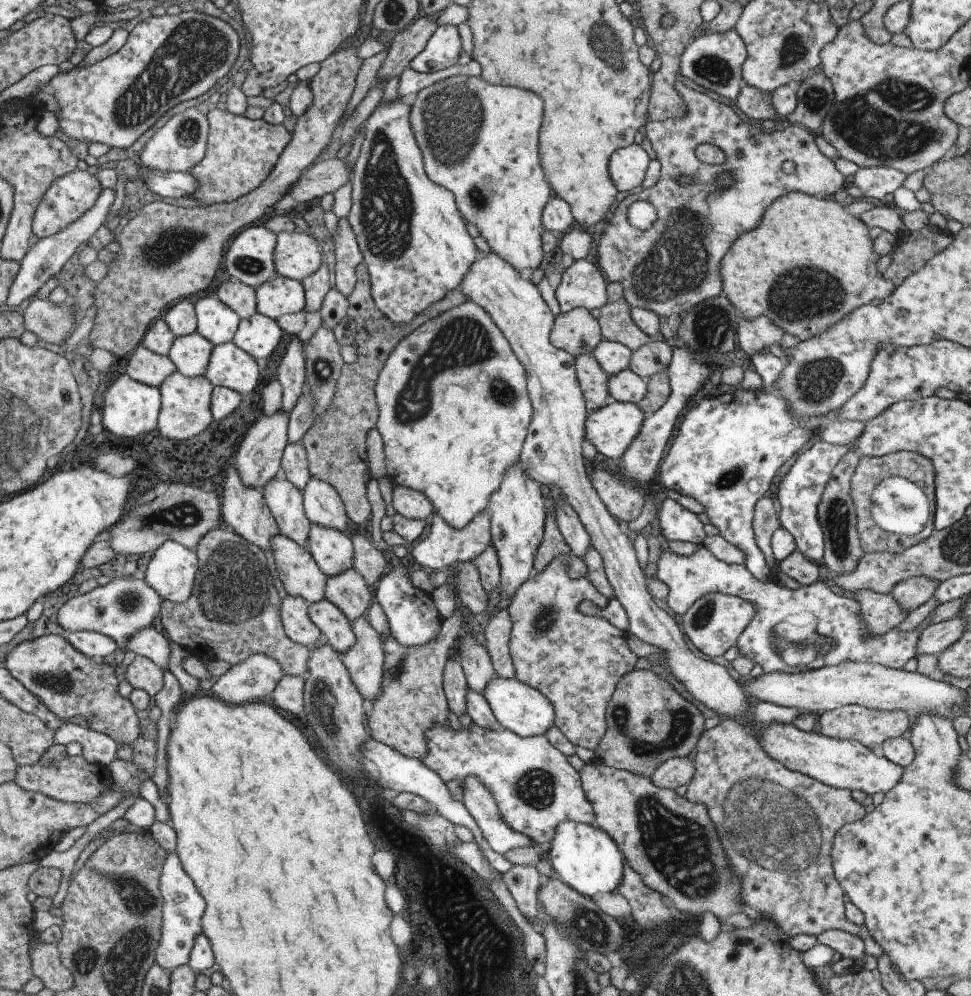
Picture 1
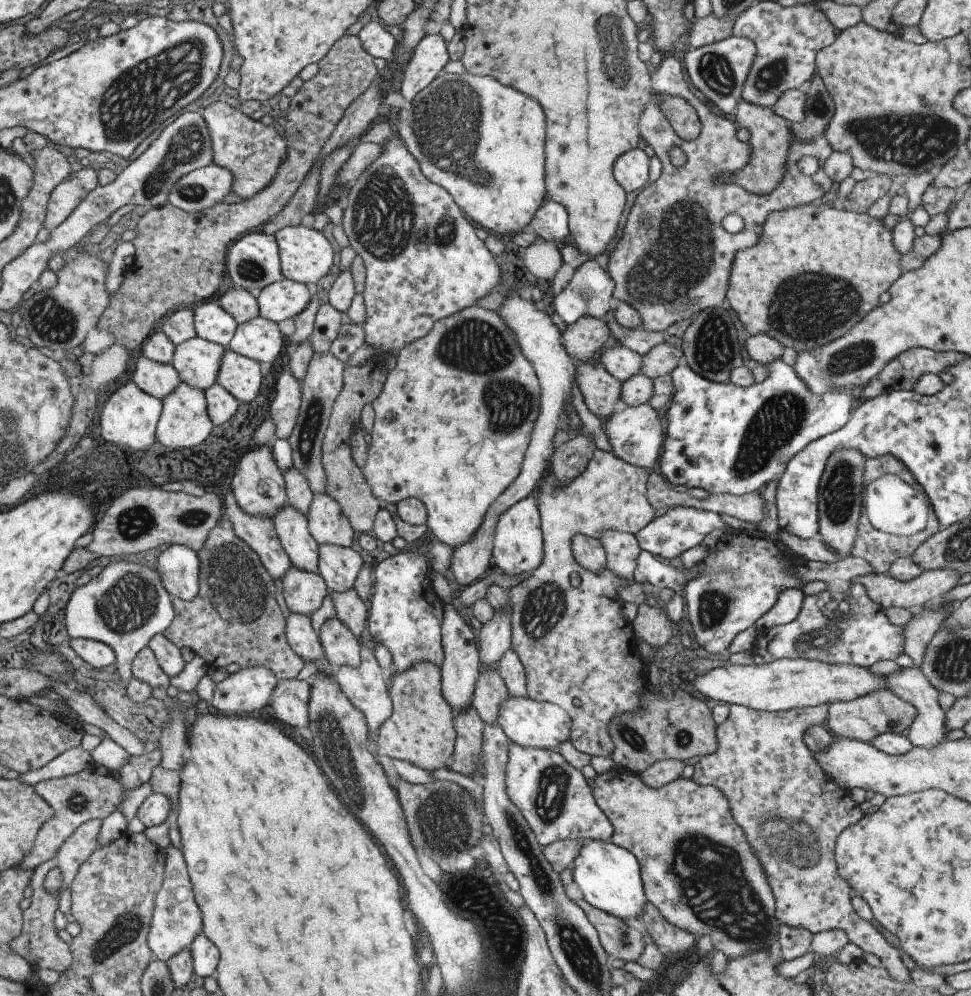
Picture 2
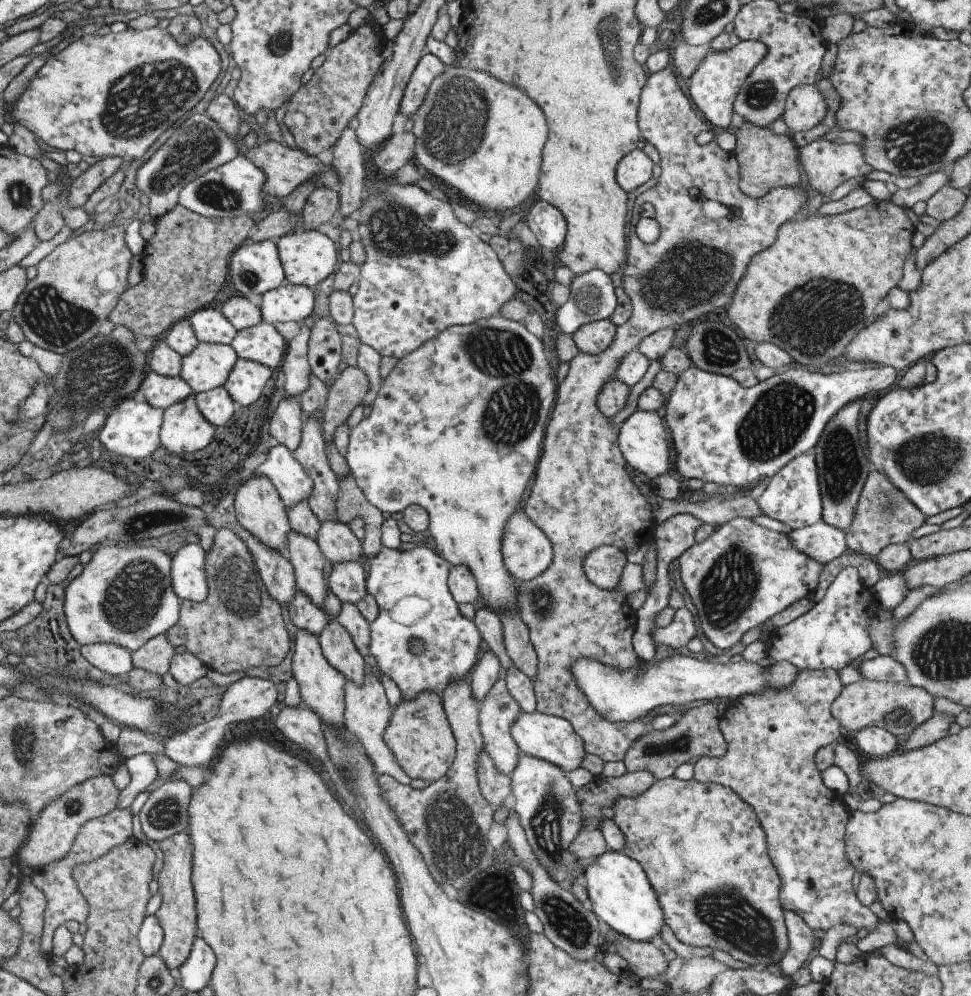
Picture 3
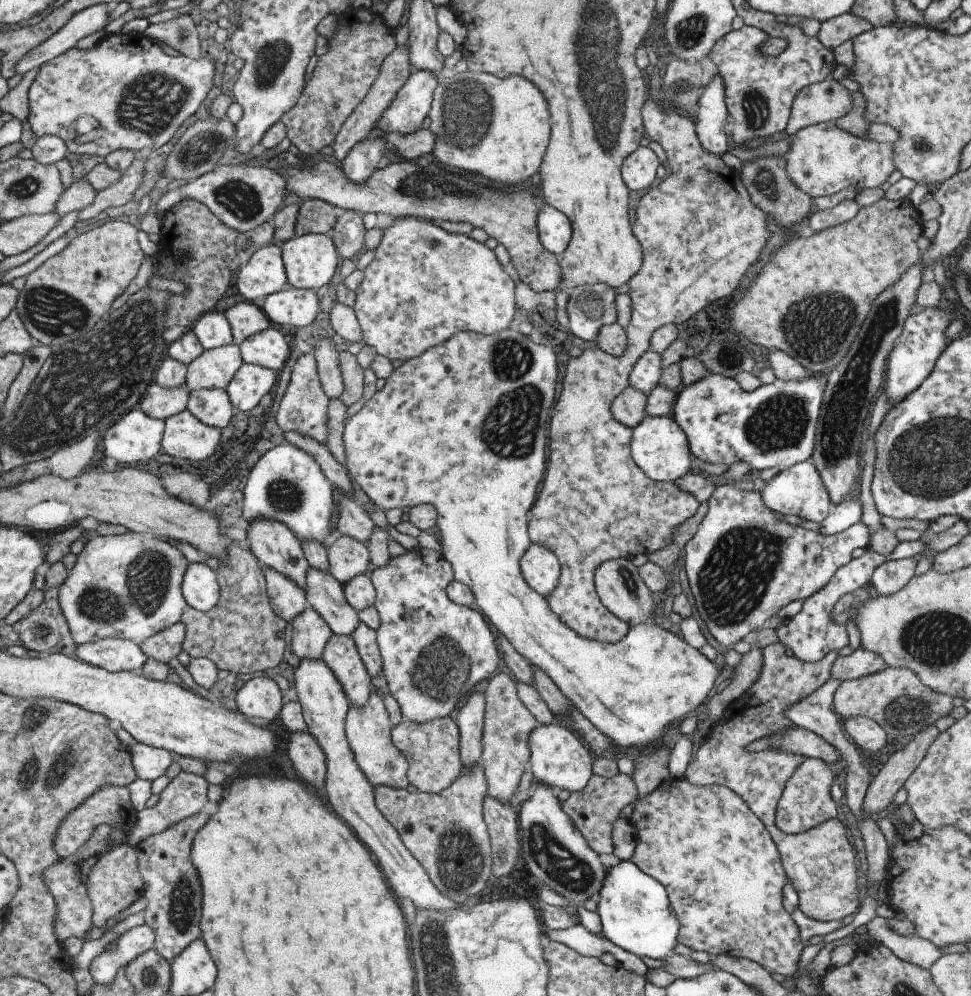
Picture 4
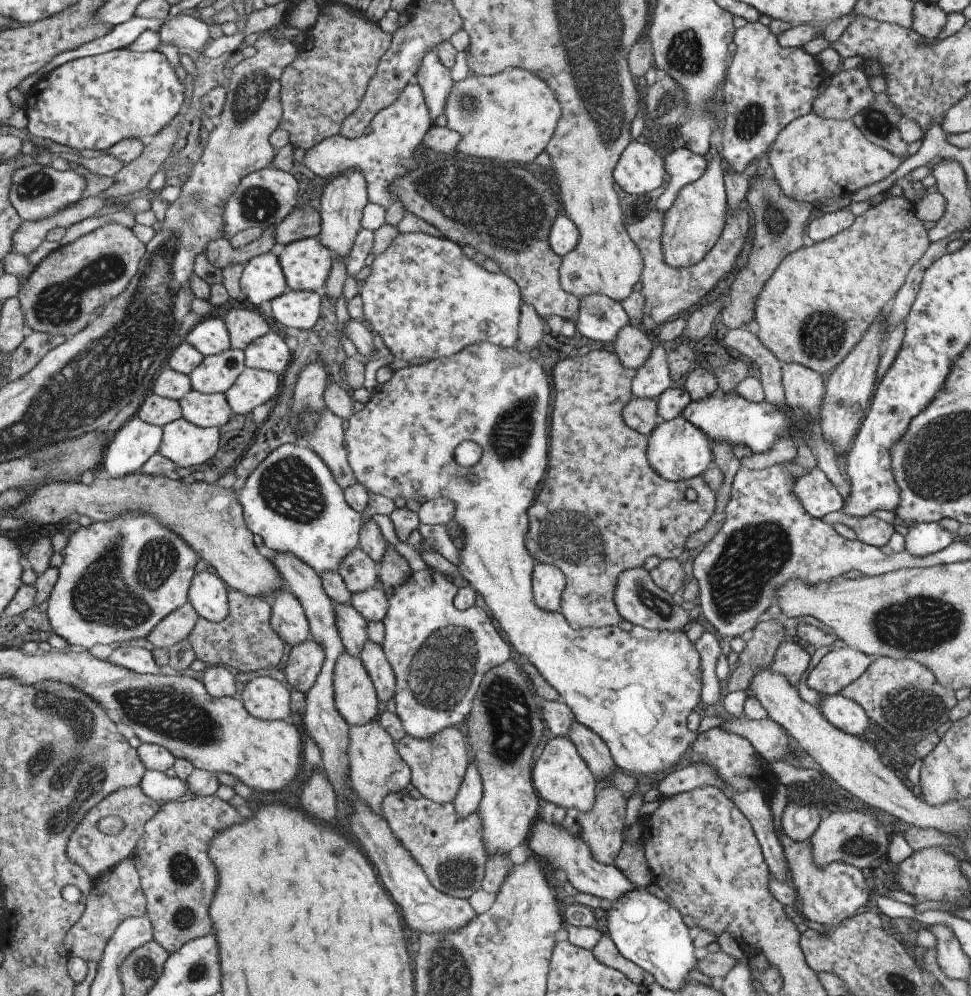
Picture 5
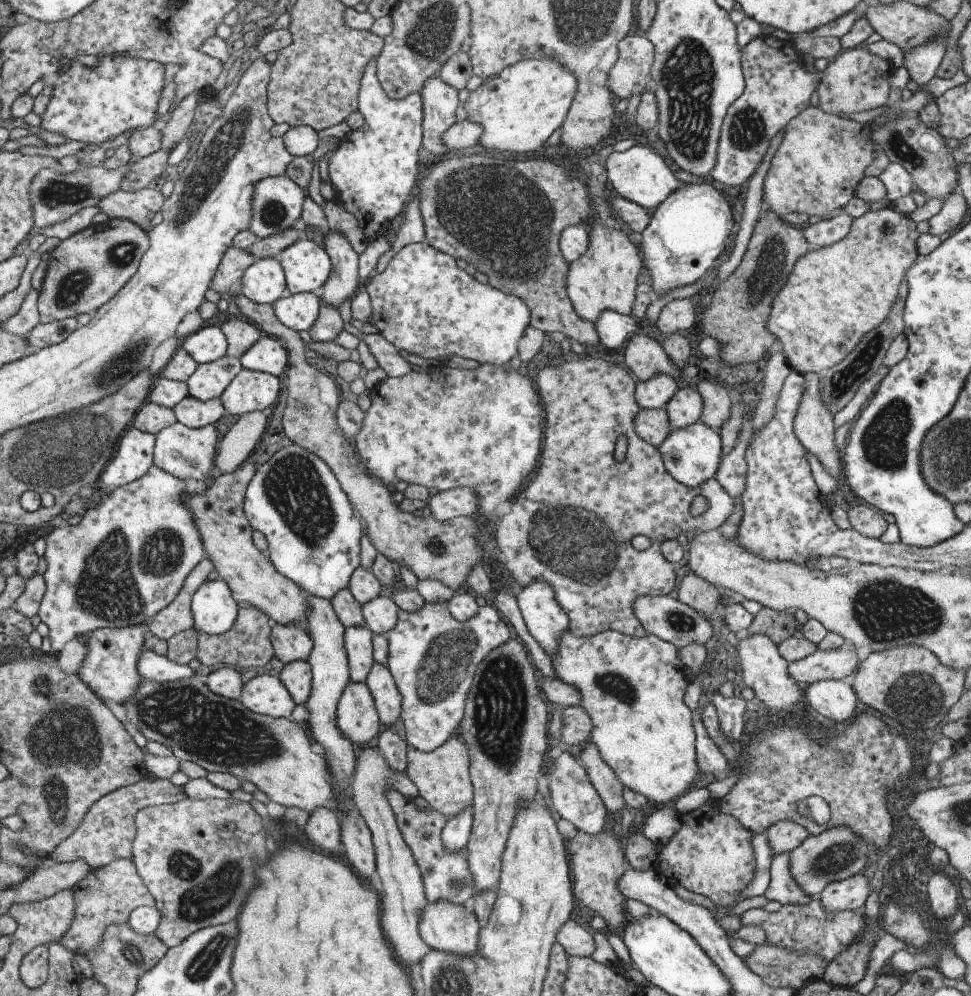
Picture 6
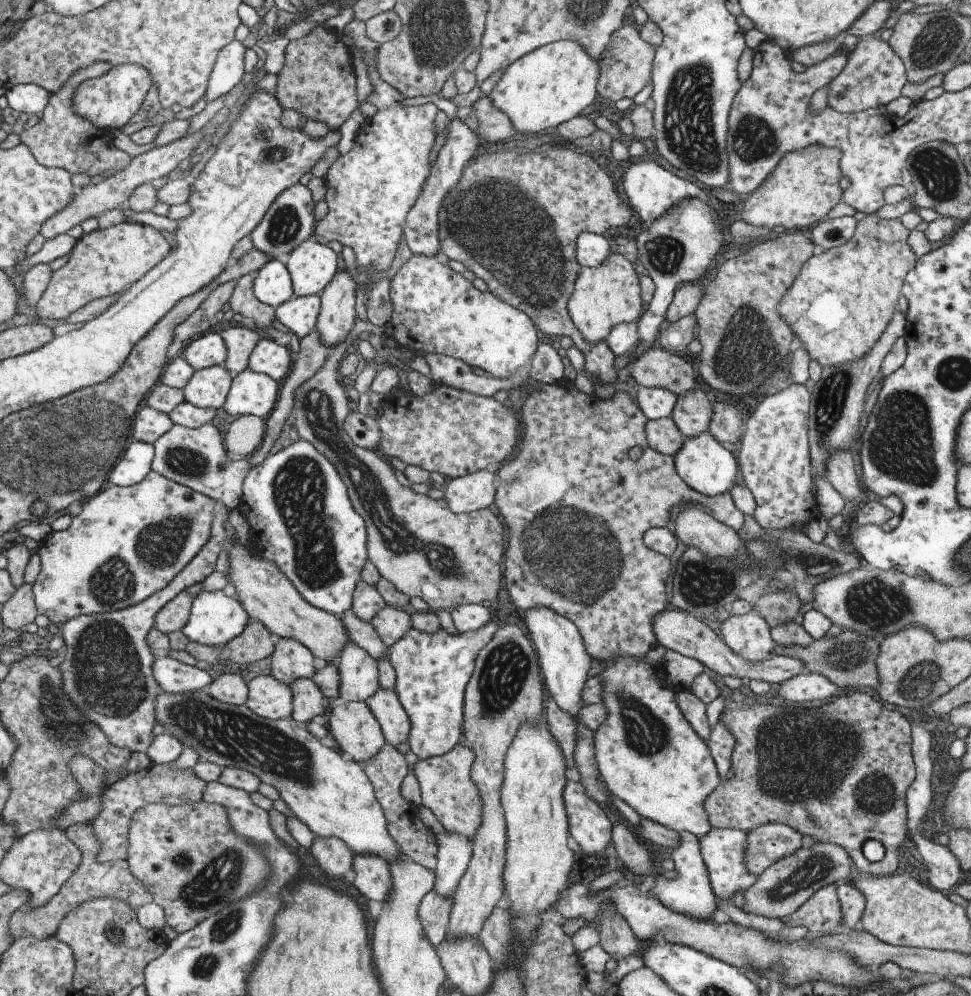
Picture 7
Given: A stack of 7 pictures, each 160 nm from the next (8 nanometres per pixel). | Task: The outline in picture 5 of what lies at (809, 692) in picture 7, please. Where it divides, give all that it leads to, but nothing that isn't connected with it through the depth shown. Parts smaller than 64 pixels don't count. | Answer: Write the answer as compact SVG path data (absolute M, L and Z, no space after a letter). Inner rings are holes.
M843 694L821 695L817 708L831 726L851 736L861 736L869 728L869 720L859 704Z

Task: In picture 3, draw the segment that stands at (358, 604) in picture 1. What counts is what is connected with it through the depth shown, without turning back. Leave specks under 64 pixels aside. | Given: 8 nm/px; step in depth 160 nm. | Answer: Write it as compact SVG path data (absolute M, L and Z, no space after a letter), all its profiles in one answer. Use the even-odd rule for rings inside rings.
M342 602L336 621L349 633L353 644L364 657L368 654L368 622L361 616L356 604Z

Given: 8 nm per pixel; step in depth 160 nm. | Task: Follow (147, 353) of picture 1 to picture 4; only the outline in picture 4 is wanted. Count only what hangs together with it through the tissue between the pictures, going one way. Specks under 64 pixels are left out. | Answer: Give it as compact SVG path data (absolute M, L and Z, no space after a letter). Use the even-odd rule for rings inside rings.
M151 382L140 398L137 408L147 416L165 420L186 408L188 392L185 386L170 389Z

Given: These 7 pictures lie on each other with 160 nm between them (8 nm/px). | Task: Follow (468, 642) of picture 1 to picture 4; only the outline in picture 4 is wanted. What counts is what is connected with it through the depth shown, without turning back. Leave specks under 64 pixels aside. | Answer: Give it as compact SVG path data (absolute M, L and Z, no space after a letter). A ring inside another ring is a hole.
M499 672L487 681L484 694L480 764L486 778L486 792L490 797L505 801L516 809L521 799L513 795L521 774L527 769L529 751L527 737L537 726L533 715L517 698L515 682Z

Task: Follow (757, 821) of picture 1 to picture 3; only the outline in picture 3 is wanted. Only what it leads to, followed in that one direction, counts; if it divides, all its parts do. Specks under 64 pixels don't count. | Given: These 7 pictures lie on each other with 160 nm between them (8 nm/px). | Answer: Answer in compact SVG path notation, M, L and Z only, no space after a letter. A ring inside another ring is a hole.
M813 669L798 670L798 675L795 677L794 683L782 691L771 691L766 689L759 695L747 695L741 699L737 699L730 702L725 708L724 712L719 717L719 730L723 735L726 742L726 751L723 756L717 757L700 757L695 764L693 764L692 779L700 783L717 783L725 785L730 788L751 810L755 813L761 828L765 835L765 842L767 845L767 854L771 864L774 866L775 872L779 877L779 902L783 910L791 911L796 914L805 922L805 924L816 934L820 935L826 930L829 930L835 925L849 925L859 928L865 928L865 930L873 930L875 924L877 924L878 918L873 915L873 912L868 907L863 906L859 900L857 900L851 880L853 880L854 868L847 862L844 855L844 830L850 817L850 812L841 800L841 795L837 794L834 790L829 790L821 780L820 772L816 767L814 761L815 752L819 750L823 745L832 745L839 738L840 724L831 716L830 704L832 700L841 692L843 685L846 682L839 672L831 669L823 669L815 671Z

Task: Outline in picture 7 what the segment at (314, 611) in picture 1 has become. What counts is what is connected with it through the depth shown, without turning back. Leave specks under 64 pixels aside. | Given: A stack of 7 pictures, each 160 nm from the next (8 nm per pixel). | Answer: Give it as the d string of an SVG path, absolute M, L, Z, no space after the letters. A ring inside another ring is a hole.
M343 702L331 708L327 731L335 745L353 762L364 765L383 748L379 724L364 702Z

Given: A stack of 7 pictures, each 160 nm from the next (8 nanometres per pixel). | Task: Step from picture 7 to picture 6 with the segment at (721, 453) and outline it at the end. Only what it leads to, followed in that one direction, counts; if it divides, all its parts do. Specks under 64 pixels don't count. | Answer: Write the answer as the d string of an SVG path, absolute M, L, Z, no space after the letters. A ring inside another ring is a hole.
M700 421L687 426L687 428L669 432L669 436L663 440L663 444L659 444L659 448L656 450L659 450L663 467L669 476L689 488L695 488L695 486L703 484L705 480L714 478L715 472L722 462L720 437L716 431Z

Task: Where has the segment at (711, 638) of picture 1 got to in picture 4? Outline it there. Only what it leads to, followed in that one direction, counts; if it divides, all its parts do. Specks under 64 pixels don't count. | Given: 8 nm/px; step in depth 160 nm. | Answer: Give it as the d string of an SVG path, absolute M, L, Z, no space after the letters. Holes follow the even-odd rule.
M733 483L730 485L715 487L707 501L708 509L706 510L702 521L698 524L696 534L691 536L689 540L686 540L686 543L684 544L683 552L685 552L685 556L683 556L683 570L685 570L685 576L688 580L691 596L693 596L693 602L697 609L697 614L699 614L701 620L705 622L705 628L707 628L709 634L718 642L718 644L723 646L723 648L727 648L727 646L732 647L732 645L741 640L745 634L749 634L751 630L759 629L765 620L769 620L773 614L777 614L777 610L782 606L785 606L785 604L789 604L789 602L793 602L793 600L804 600L814 592L817 592L820 588L823 588L825 584L829 582L829 579L835 574L835 571L839 567L846 565L847 562L851 560L851 552L853 552L853 549L864 547L867 545L869 539L865 536L865 525L861 520L852 524L843 532L826 537L820 535L817 531L807 531L798 525L780 522L775 518L776 513L771 512L763 504L762 498L757 491L745 492L741 487L738 488Z

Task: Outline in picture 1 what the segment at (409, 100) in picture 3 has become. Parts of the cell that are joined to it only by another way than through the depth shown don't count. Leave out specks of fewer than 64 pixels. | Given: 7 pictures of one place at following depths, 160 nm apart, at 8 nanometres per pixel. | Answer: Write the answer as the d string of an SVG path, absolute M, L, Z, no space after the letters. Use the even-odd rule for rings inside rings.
M439 26L431 32L423 50L409 60L408 68L429 74L445 70L458 63L460 49L461 40L456 26Z

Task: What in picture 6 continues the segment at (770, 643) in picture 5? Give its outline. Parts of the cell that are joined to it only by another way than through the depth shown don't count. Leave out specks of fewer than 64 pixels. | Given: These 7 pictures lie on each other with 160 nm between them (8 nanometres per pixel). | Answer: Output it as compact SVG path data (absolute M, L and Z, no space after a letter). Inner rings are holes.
M761 606L752 618L752 624L747 628L747 633L763 632L775 645L786 640L787 636L791 636L797 626L791 609L775 611Z

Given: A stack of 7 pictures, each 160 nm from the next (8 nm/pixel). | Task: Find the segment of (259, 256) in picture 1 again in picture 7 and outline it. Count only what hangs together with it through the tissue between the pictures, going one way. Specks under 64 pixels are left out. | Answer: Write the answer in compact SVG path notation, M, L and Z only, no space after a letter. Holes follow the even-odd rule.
M282 259L269 260L253 276L253 296L263 305L277 308L293 298L291 278Z

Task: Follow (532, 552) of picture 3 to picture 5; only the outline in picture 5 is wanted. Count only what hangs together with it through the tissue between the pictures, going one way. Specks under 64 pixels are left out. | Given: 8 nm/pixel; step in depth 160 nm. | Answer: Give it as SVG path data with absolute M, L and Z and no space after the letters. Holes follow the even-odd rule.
M539 564L532 567L532 601L537 608L545 612L560 611L560 595L563 591L564 578L559 568L551 564Z

